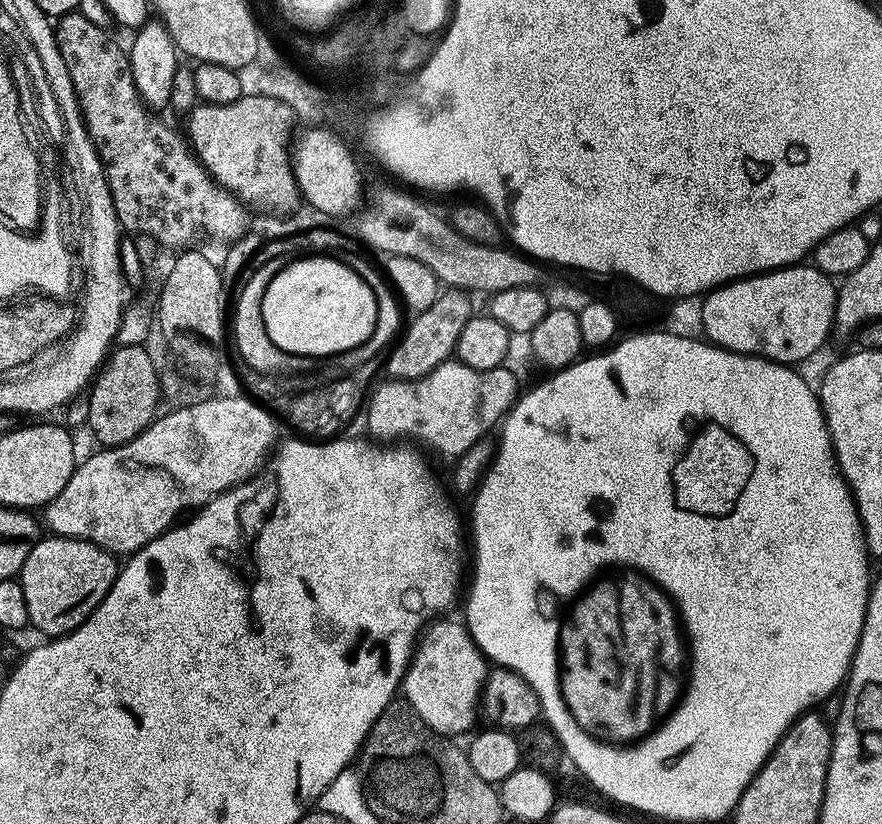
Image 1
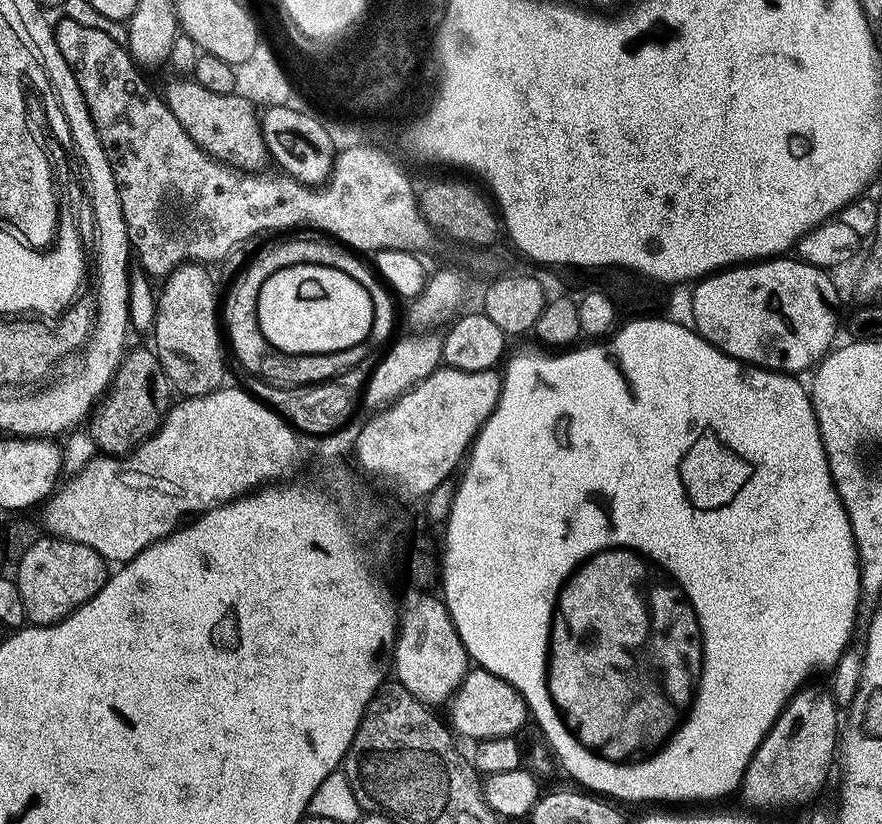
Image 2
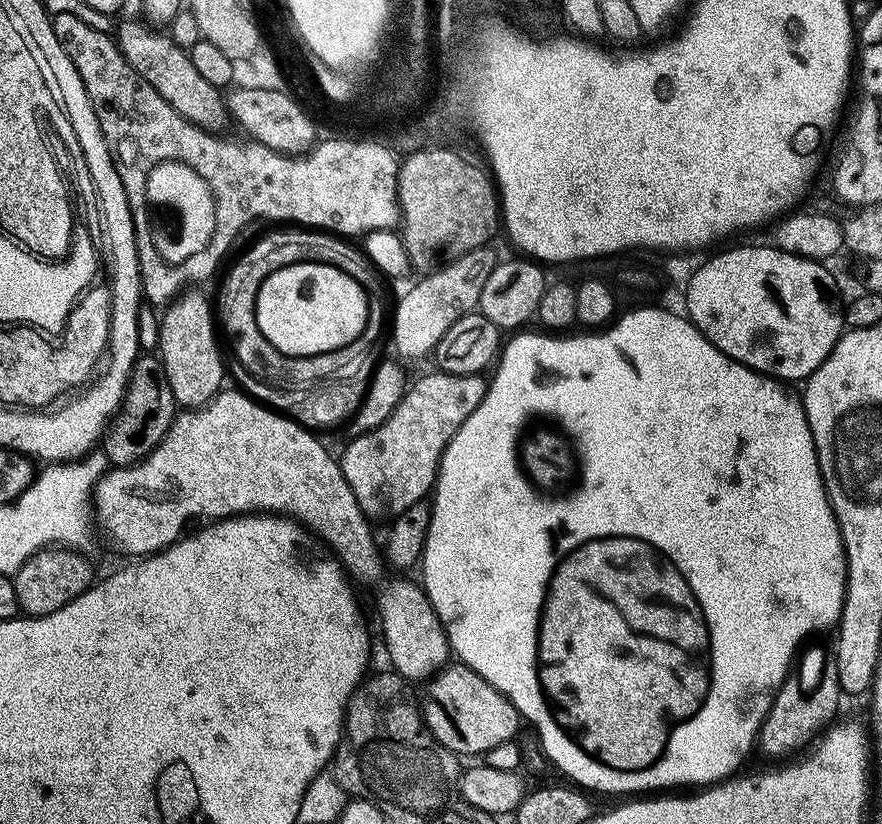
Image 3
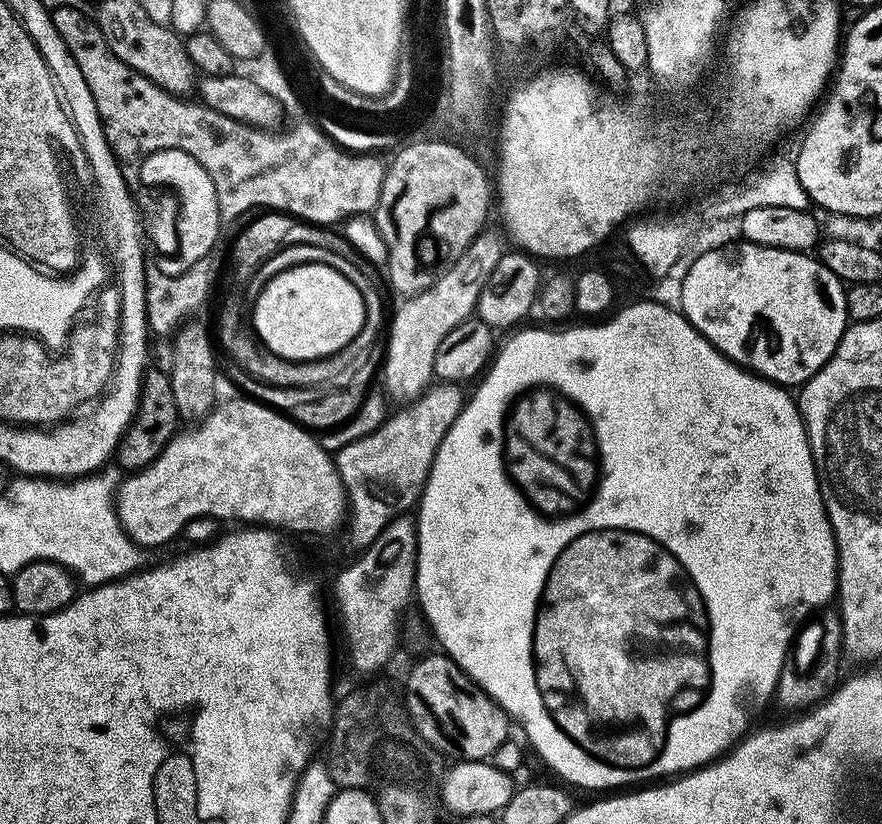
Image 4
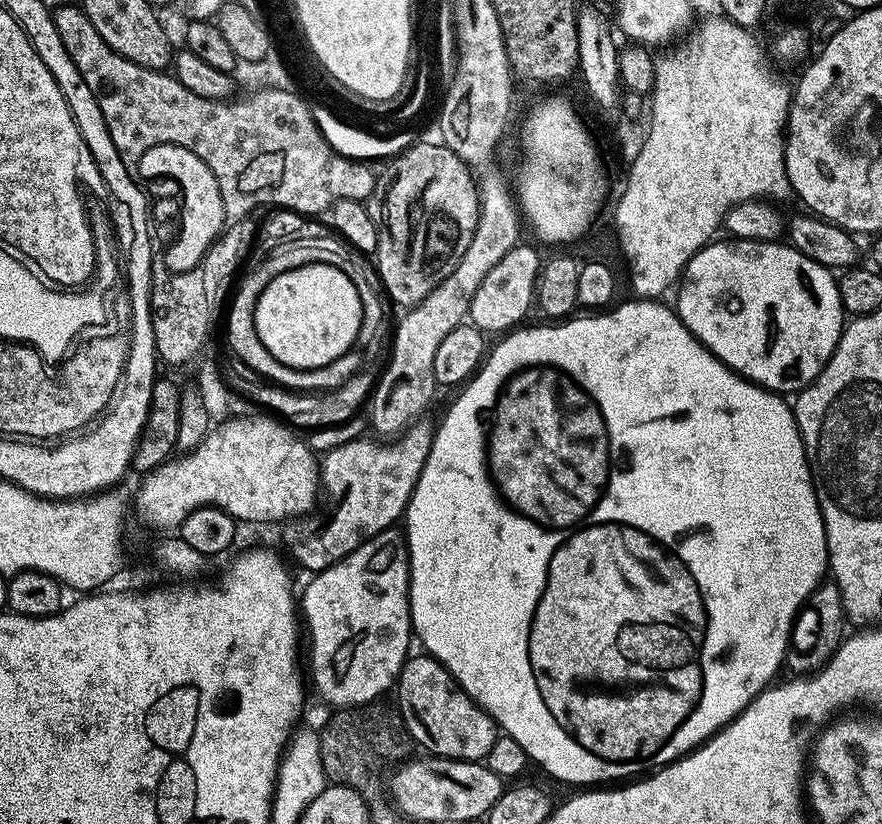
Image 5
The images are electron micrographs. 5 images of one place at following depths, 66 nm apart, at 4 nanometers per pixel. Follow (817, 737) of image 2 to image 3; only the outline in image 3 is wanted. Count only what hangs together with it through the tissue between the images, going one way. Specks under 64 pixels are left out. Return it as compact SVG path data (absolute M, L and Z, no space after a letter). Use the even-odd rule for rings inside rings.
M808 648L804 657L802 656L803 652L799 657L800 665L798 660L794 670L789 671L776 691L776 697L772 699L772 708L768 711L764 725L760 727L758 748L768 756L787 757L792 754L787 752L800 747L803 749L825 725L837 719L836 711L840 708L842 693L835 655L829 649L827 652L824 648Z

